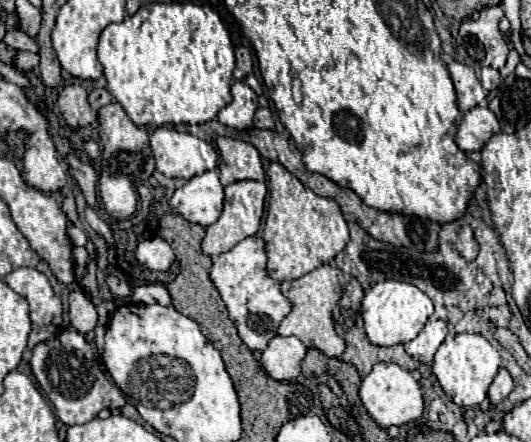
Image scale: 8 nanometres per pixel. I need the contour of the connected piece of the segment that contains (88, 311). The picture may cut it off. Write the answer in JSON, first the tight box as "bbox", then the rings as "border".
{"bbox":[69,287,97,333],"border":[[[71,287],[69,291],[69,321],[79,333],[93,331],[97,325],[97,311],[81,287]]]}

